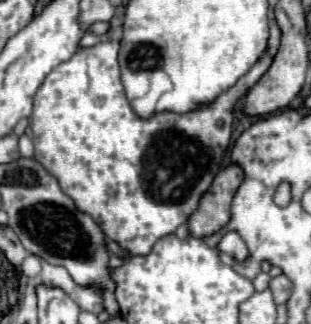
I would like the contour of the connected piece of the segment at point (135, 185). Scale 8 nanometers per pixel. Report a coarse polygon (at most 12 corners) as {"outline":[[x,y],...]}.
{"outline":[[118,42],[82,48],[34,96],[34,158],[136,254],[188,220],[236,102],[144,120]]}

